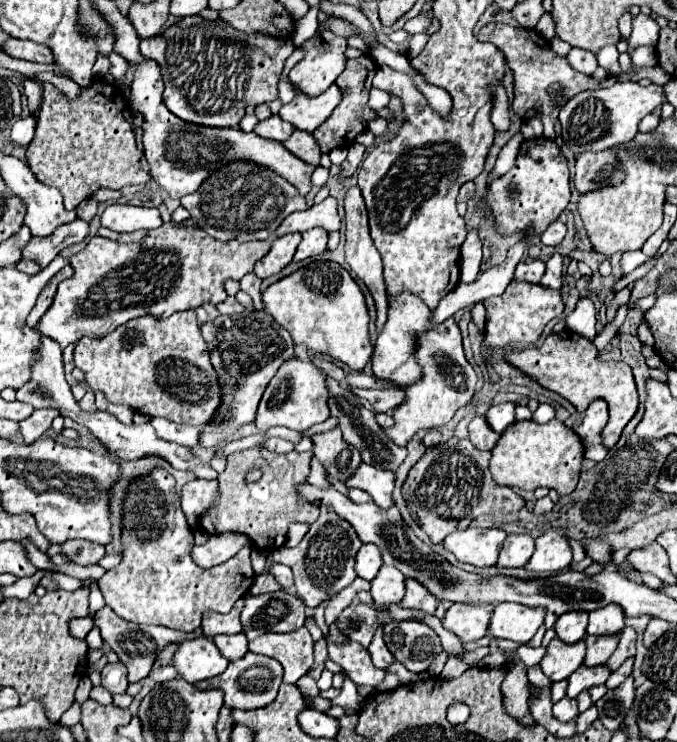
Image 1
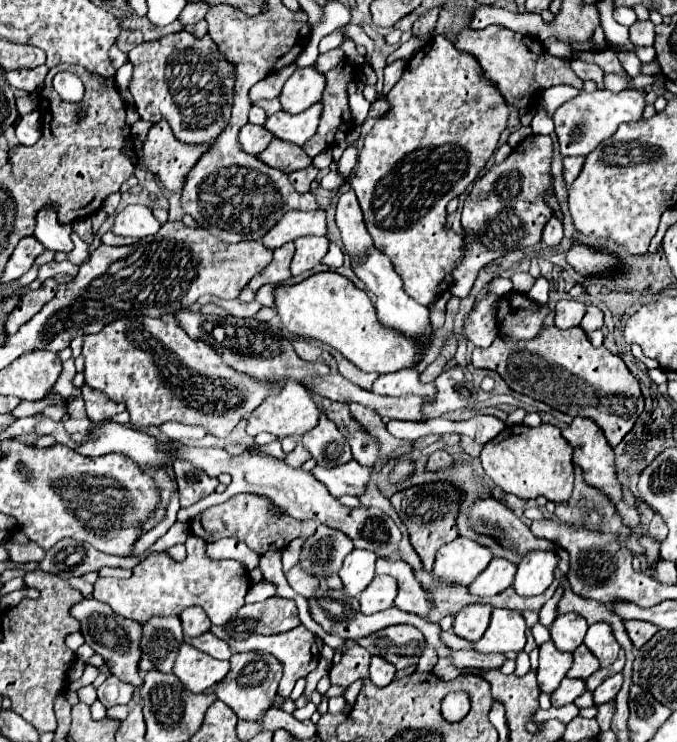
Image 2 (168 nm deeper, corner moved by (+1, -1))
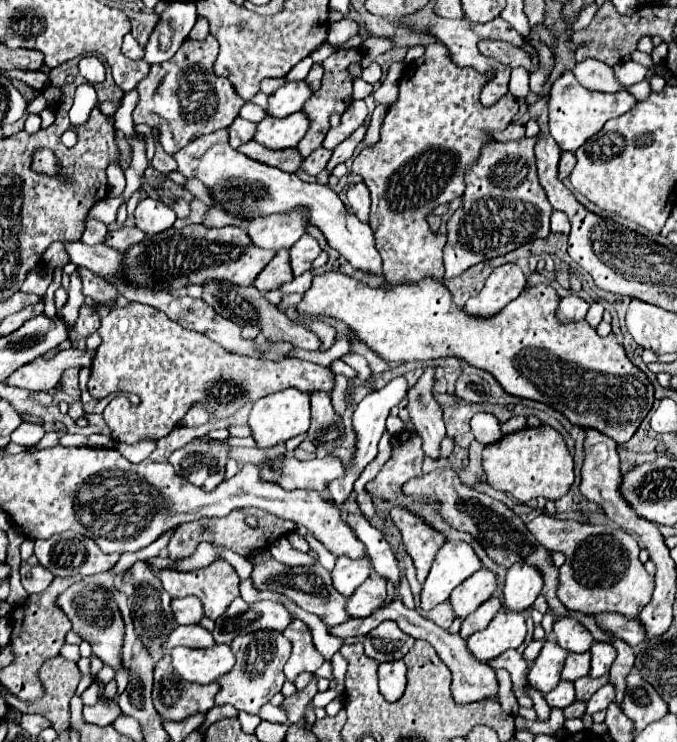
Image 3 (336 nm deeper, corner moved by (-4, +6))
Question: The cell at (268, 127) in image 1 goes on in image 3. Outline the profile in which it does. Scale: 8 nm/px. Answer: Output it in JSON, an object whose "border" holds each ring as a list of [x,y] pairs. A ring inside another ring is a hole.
{"border":[[[236,118],[230,126],[228,126],[228,134],[230,134],[230,146],[238,148],[244,142],[250,142],[252,136],[256,132],[256,124],[248,122],[244,118]]]}

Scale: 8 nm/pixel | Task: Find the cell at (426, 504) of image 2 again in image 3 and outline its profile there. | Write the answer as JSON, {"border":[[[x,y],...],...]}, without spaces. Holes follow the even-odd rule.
{"border":[[[396,506],[390,512],[390,518],[392,518],[394,526],[400,530],[402,544],[416,566],[418,582],[424,584],[424,580],[430,572],[430,566],[432,566],[434,554],[444,544],[444,536],[440,532],[432,530],[430,526],[426,526],[420,518],[416,518],[414,514],[410,514],[404,508]]]}

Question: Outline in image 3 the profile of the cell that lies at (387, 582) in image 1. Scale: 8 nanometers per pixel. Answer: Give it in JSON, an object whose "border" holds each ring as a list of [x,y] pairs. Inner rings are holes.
{"border":[[[370,576],[364,584],[356,588],[356,592],[348,598],[348,616],[350,618],[366,618],[378,608],[386,598],[386,580],[382,576]]]}

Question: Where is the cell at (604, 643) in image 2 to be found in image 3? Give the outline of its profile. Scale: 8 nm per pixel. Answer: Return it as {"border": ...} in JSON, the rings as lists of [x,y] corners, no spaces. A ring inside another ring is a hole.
{"border":[[[594,642],[592,648],[590,648],[590,654],[592,654],[592,668],[588,672],[590,678],[600,678],[604,674],[610,672],[610,666],[616,658],[616,650],[612,644],[602,644],[602,642]]]}

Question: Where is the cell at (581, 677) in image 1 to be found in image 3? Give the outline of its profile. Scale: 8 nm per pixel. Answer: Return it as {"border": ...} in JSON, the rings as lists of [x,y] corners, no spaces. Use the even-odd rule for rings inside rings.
{"border":[[[562,680],[552,692],[548,692],[546,696],[546,702],[550,708],[566,708],[574,702],[574,684],[572,682],[566,682]]]}

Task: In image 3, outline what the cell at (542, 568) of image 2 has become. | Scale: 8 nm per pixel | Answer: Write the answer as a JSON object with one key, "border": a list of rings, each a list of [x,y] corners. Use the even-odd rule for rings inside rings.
{"border":[[[524,562],[512,564],[506,572],[506,580],[502,586],[502,594],[504,594],[502,608],[508,612],[524,612],[534,604],[542,586],[544,582],[536,568]]]}

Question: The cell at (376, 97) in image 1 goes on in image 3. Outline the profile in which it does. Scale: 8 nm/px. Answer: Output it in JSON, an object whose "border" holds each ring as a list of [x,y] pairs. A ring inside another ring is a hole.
{"border":[[[356,78],[356,80],[354,80],[354,92],[352,92],[352,98],[354,98],[354,100],[366,98],[370,92],[372,92],[372,84],[364,82],[362,78]]]}

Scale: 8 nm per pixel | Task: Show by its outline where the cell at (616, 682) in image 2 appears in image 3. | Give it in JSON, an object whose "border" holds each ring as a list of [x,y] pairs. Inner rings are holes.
{"border":[[[604,684],[588,702],[586,702],[586,714],[596,714],[600,710],[606,710],[608,704],[614,702],[614,686],[612,684]]]}

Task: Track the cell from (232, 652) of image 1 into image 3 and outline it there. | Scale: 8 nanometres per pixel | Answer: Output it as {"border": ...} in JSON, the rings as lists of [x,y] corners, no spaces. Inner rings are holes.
{"border":[[[198,624],[192,626],[176,626],[168,640],[162,642],[164,650],[172,650],[176,646],[188,646],[188,648],[210,648],[214,644],[214,638],[208,630],[204,630]]]}

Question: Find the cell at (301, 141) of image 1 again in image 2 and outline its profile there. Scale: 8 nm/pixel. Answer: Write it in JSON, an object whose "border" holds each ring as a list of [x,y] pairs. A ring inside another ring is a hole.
{"border":[[[279,139],[271,141],[269,147],[259,153],[259,159],[283,173],[291,173],[311,165],[311,157],[307,157],[307,153],[299,145],[291,145],[289,141]]]}

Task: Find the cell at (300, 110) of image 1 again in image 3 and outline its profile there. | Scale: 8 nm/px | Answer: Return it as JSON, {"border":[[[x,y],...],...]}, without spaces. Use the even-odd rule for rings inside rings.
{"border":[[[296,112],[282,120],[266,116],[262,122],[258,122],[252,140],[260,142],[262,146],[268,146],[270,150],[286,150],[296,148],[306,130],[308,130],[308,118],[304,112]]]}

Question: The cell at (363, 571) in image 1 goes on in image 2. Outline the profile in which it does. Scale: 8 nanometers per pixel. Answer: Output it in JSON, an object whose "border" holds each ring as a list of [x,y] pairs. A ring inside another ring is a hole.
{"border":[[[353,549],[339,571],[339,577],[345,585],[345,595],[357,597],[375,577],[377,555],[369,549]]]}

